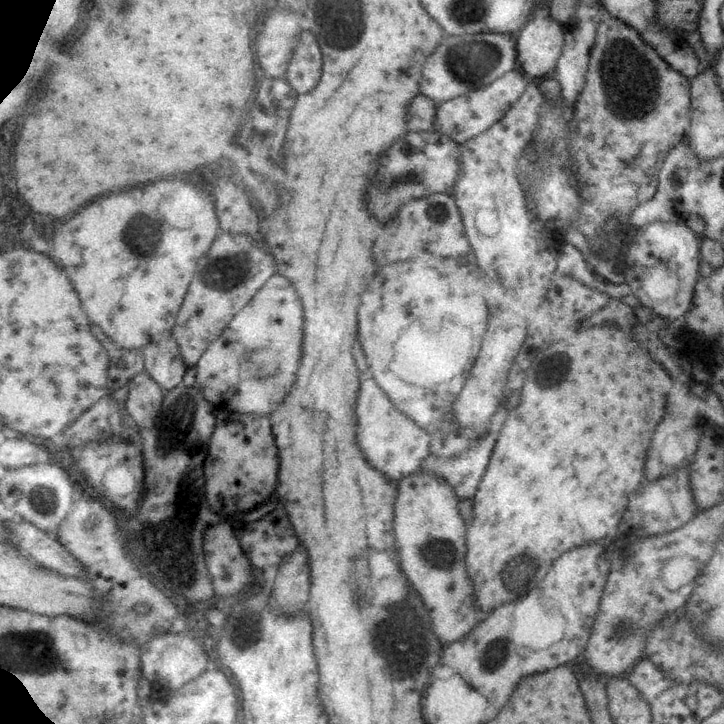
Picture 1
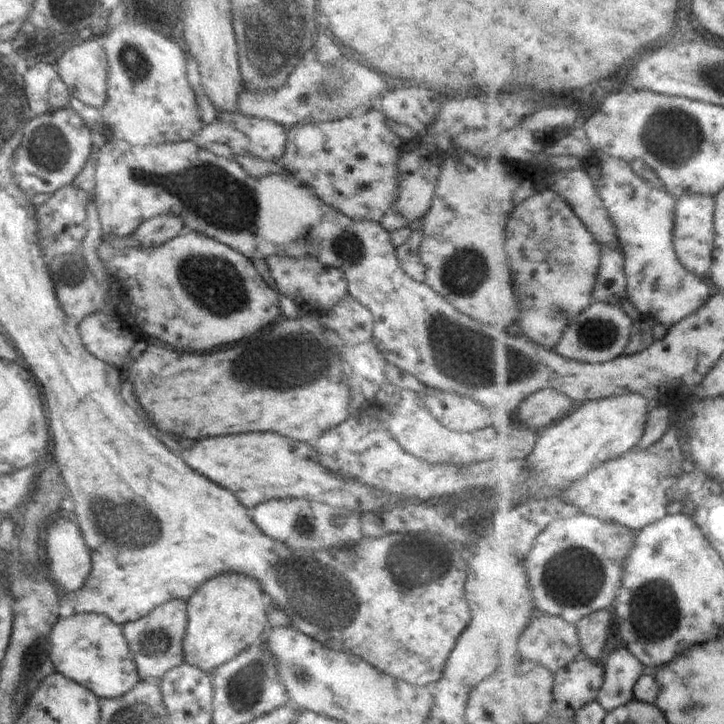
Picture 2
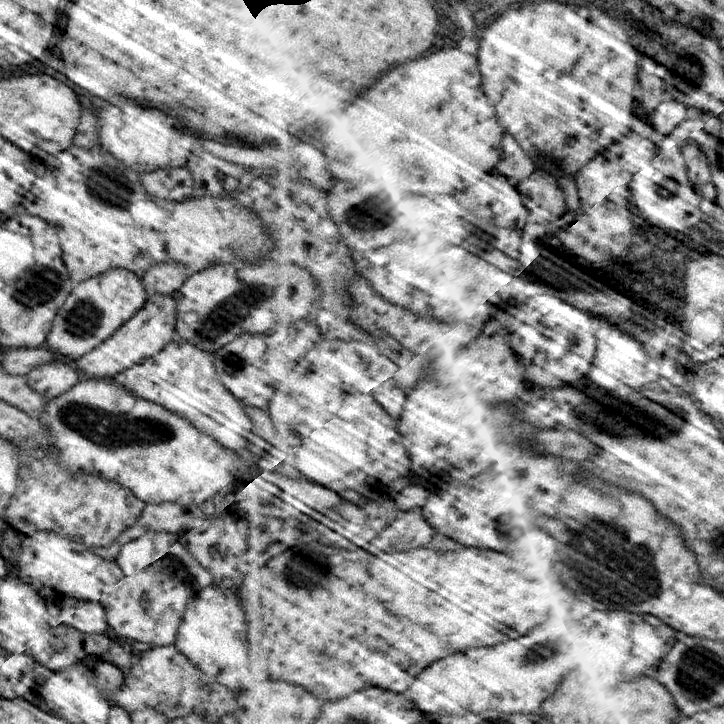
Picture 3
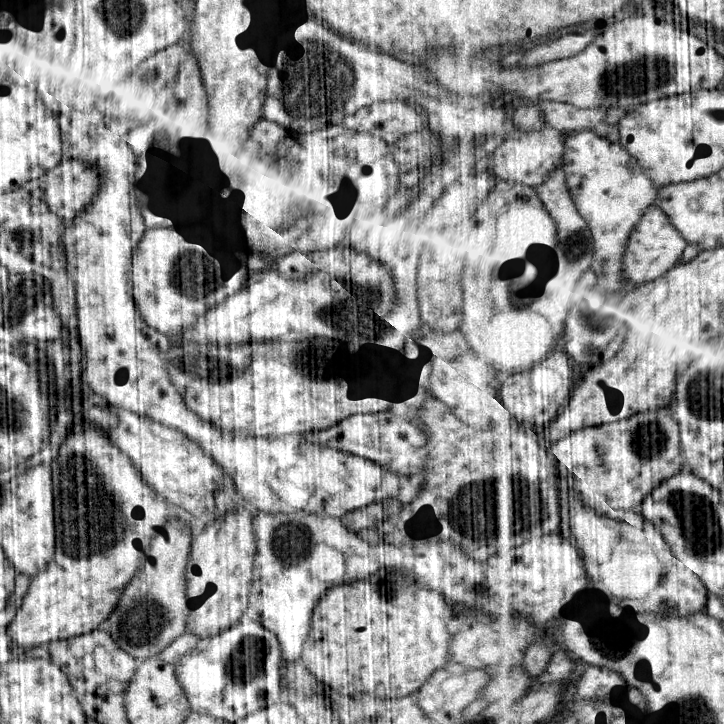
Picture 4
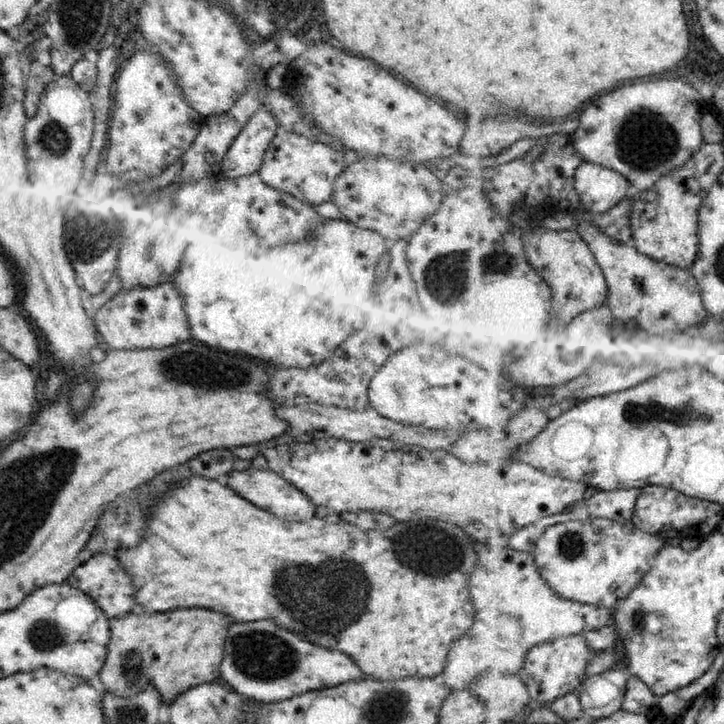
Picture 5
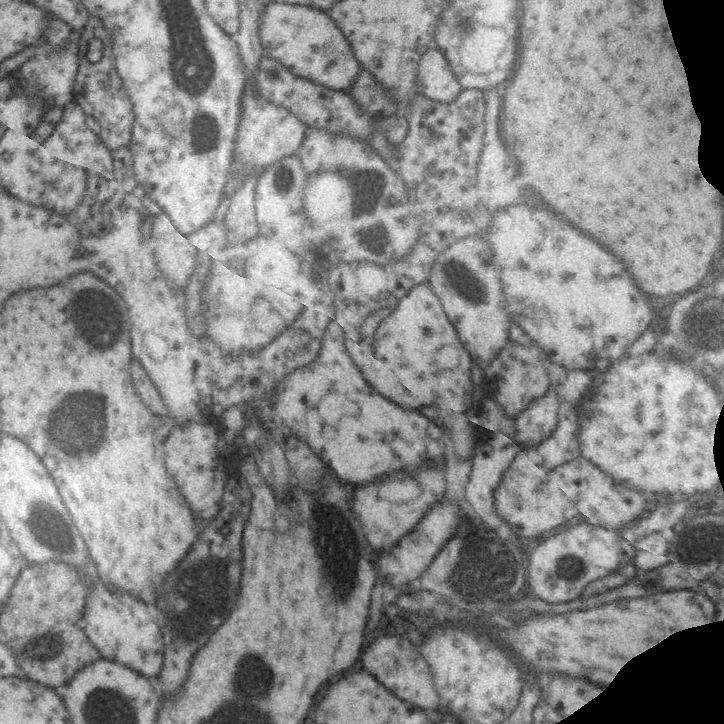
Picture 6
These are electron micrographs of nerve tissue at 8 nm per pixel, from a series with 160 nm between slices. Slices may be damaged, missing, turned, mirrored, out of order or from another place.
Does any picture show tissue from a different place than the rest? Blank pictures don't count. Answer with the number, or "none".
none

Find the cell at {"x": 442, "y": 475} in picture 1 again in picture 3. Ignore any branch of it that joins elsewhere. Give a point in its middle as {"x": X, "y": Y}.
{"x": 408, "y": 531}

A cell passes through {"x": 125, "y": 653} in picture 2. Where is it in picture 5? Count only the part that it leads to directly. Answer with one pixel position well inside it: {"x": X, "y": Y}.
{"x": 2, "y": 644}

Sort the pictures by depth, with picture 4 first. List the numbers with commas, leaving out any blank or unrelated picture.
4, 2, 5, 6, 3, 1

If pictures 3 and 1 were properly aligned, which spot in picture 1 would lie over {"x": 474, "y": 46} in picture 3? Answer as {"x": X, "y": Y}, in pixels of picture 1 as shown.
{"x": 38, "y": 255}

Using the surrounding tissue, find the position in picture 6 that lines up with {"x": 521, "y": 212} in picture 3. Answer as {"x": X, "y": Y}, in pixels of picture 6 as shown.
{"x": 512, "y": 421}

